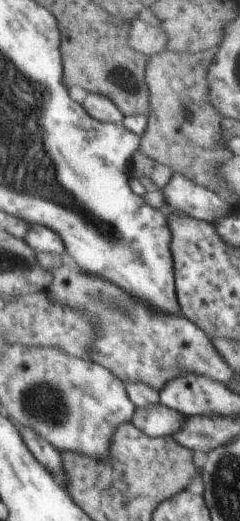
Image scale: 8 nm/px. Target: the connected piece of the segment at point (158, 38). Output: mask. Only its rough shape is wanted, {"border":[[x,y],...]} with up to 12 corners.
{"border":[[133,20],[128,44],[146,57],[167,49],[159,26]]}

